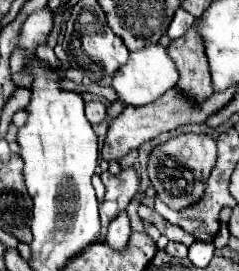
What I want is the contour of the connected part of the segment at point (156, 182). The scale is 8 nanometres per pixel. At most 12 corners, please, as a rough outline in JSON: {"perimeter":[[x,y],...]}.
{"perimeter":[[181,134],[153,150],[149,180],[171,210],[205,194],[217,162],[209,134]]}

